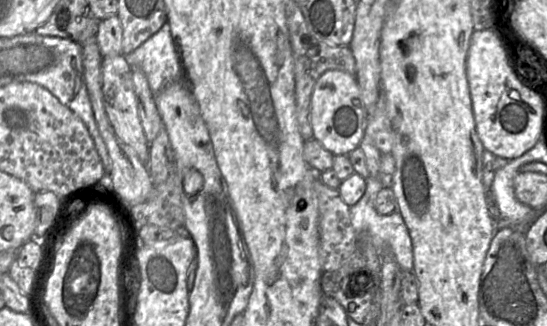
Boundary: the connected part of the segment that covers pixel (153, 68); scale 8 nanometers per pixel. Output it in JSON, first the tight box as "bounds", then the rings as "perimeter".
{"bounds":[124,22,182,94],"perimeter":[[[167,22],[124,57],[131,68],[140,68],[144,72],[153,94],[158,93],[169,82],[182,81],[182,67]]]}

